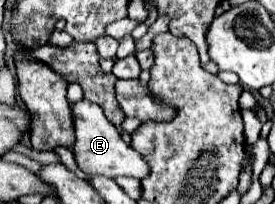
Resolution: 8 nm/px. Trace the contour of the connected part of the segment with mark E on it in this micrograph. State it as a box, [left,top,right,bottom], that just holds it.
[70,101,148,179]

